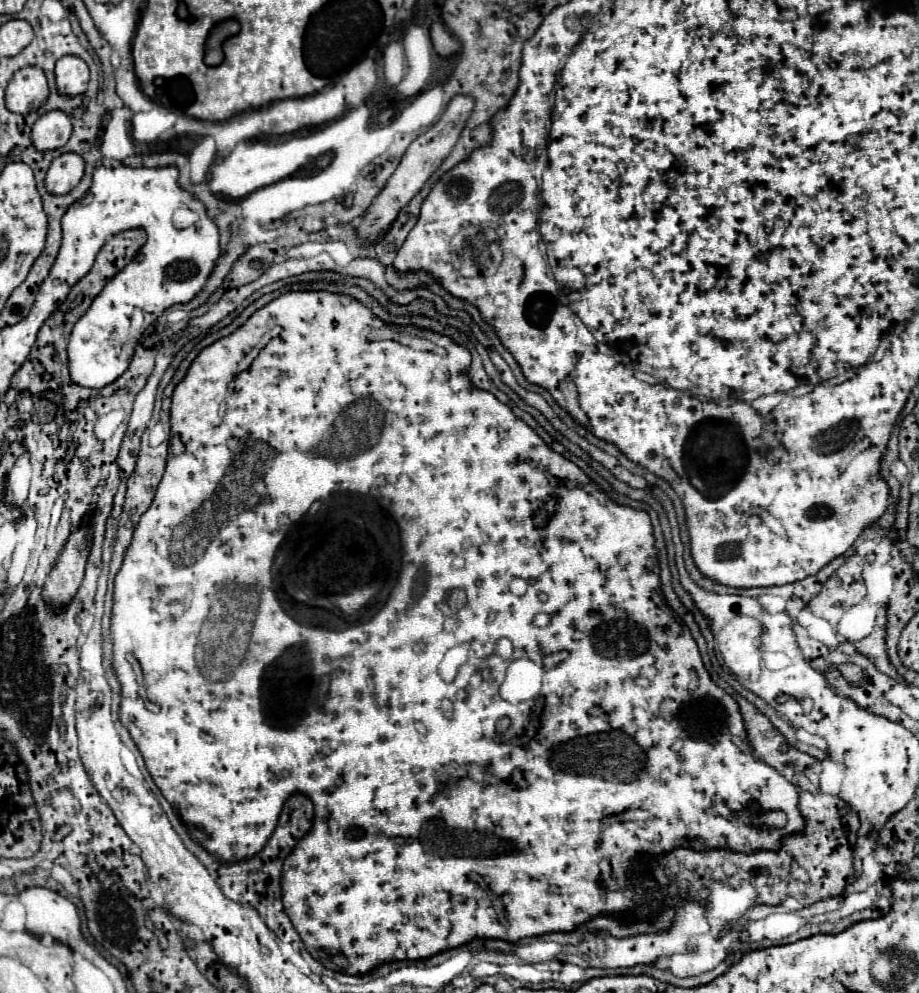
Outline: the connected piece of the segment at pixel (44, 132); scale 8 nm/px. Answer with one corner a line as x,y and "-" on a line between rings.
57,109
57,111
49,111
49,113
41,115
35,121
31,139
39,151
51,151
51,149
65,147
71,133
73,133
71,117
65,111

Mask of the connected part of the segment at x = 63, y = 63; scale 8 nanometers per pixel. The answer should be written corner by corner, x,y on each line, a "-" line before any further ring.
65,55
55,65
55,81
63,95
79,95
87,91
89,67
77,55

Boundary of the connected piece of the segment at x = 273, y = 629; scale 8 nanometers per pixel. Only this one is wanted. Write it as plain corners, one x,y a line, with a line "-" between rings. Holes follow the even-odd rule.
289,291
279,295
271,303
267,303
263,309
255,311
235,333
205,347
189,367
185,379
175,387
173,405
171,405
171,433
181,437
185,451
179,455
173,451
169,453
167,469
157,487
155,499
151,507
143,513
141,521
137,523
133,541
125,553
123,567
115,577
111,639
113,639
113,669
121,683
121,697
123,697
119,719
129,729
135,745
139,745
139,751
145,759
147,771
151,773
155,785
161,789
161,793
171,805
179,807
179,815
187,825
189,835
217,859
225,863
237,863
253,857
263,849
275,829
275,817
279,813
279,807
283,807
283,803
289,799
291,791
309,795
315,805
313,827
295,845
295,849
283,863
281,875
283,897
281,899
285,905
285,913
289,915
293,927
301,935
301,941
305,943
307,951
317,961
325,955
327,957
343,955
349,961
349,967
347,967
349,975
365,975
365,973
371,973
375,967
391,961
419,961
419,959
425,961
447,949
461,947
477,937
517,943
519,939
525,939
525,937
575,931
579,925
587,923
587,919
603,913
619,915
619,919
639,919
639,913
633,913
633,899
627,895
627,888
650,887
652,900
654,900
653,906
657,913
661,913
665,907
665,892
653,879
631,877
631,872
641,867
637,864
637,855
644,859
651,858
670,853
678,847
689,847
695,851
711,851
711,847
731,847
731,851
779,851
779,843
783,835
791,835
791,831
803,831
803,815
799,815
799,807
797,807
799,789
793,783
789,783
783,775
779,775
771,765
755,759
755,755
751,753
751,745
747,743
747,729
743,727
743,717
739,715
737,701
731,695
727,695
721,687
717,687
709,677
701,661
697,643
691,637
691,631
687,629
683,619
673,609
669,611
661,609
653,601
655,593
661,591
661,579
659,579
659,561
657,561
657,549
655,549
655,537
653,537
649,513
619,505
615,501
601,505
585,489
577,489
577,487
567,489
563,485
551,485
545,473
549,473
551,477
557,477
559,481
577,481
581,485
591,483
591,479
575,463
567,463
569,459
561,457
559,453
547,451
547,443
525,421
517,419
513,411
505,403
501,403
495,395
481,389
471,389
471,383
467,377
467,369
471,365
471,353
467,347
455,343
445,335
437,335
437,345
445,349
443,355
429,353
429,351
415,351
397,341
371,341
369,339
371,329
383,329
385,325
387,323
381,321
369,307
365,307
361,301
349,295
329,293
329,291
-
279,327
281,327
281,333
273,335
273,329
279,329
-
369,487
379,489
379,493
387,503
387,509
395,515
395,521
403,527
401,575
395,589
391,591
391,597
388,598
379,615
375,615
365,623
355,624
343,630
315,629
293,621
281,609
273,590
271,573
275,551
279,549
279,543
283,541
289,523
299,521
299,517
309,511
313,501
317,501
323,495
331,495
341,490
351,491
351,493
361,491
361,495
367,495
-
515,577
521,577
529,583
527,593
521,597
509,591
509,583
-
451,589
463,589
467,593
467,605
457,611
461,619
457,631
445,633
441,629
443,621
449,615
453,615
453,611
447,605
447,595
451,593
-
541,611
553,615
553,621
543,629
533,627
531,623
533,617
-
245,613
255,613
255,619
251,619
247,627
243,627
243,623
235,623
235,629
231,625
231,633
221,635
221,639
211,639
211,635
203,633
203,623
207,619
239,619
239,617
245,617
-
243,629
247,631
251,629
249,643
243,643
-
503,637
513,643
511,659
503,659
495,655
495,643
-
463,643
469,643
469,659
465,665
461,665
453,683
445,683
437,671
443,659
443,653
-
561,649
565,649
569,657
541,677
539,697
527,699
521,703
507,703
501,699
499,685
503,683
505,671
511,661
527,657
535,663
541,663
543,655
561,651
-
293,657
305,663
305,671
307,671
305,675
331,675
329,697
335,697
335,705
331,709
327,707
311,709
305,717
301,717
291,727
267,725
263,707
261,707
263,673
269,665
277,665
279,661
281,665
285,665
285,661
-
473,675
479,675
481,679
479,687
471,685
-
637,675
651,677
651,687
643,689
635,685
633,677
-
687,695
711,695
719,699
725,707
699,707
699,723
707,723
707,727
723,727
723,731
719,731
719,739
715,743
685,739
681,749
675,751
673,745
681,737
681,731
677,729
677,725
673,727
673,723
665,721
659,715
659,707
665,699
675,699
683,703
-
540,697
545,701
545,707
543,707
545,721
541,723
541,729
545,733
539,731
529,741
529,745
515,749
513,747
515,739
521,739
525,735
531,713
-
442,703
453,703
453,713
443,713
-
511,707
517,707
517,713
519,713
519,719
515,721
517,727
509,727
509,731
501,735
495,729
495,721
509,717
-
457,749
467,751
465,765
459,763
-
473,763
481,763
483,767
487,767
495,777
499,777
501,783
491,785
485,781
477,783
469,779
467,769
-
515,767
519,767
523,771
523,777
527,779
527,787
523,789
509,785
511,771
-
717,801
725,803
731,811
745,811
751,805
757,805
765,811
781,809
785,811
789,821
785,831
779,831
779,829
767,831
767,829
755,829
755,827
739,829
731,825
727,819
719,819
707,813
707,809
-
627,811
647,811
651,817
641,819
637,823
627,823
627,819
623,819
623,813
-
603,859
611,863
611,877
615,879
613,889
609,889
603,883
603,877
601,877

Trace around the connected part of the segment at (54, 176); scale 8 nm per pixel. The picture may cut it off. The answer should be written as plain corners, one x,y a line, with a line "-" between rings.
63,153
51,163
45,177
45,189
53,195
65,195
81,181
83,171
85,163
81,155

